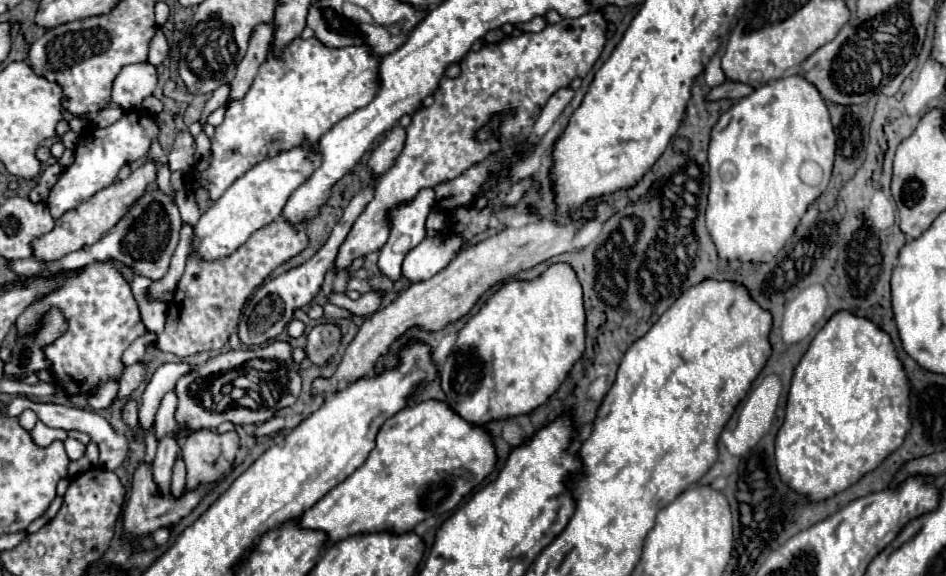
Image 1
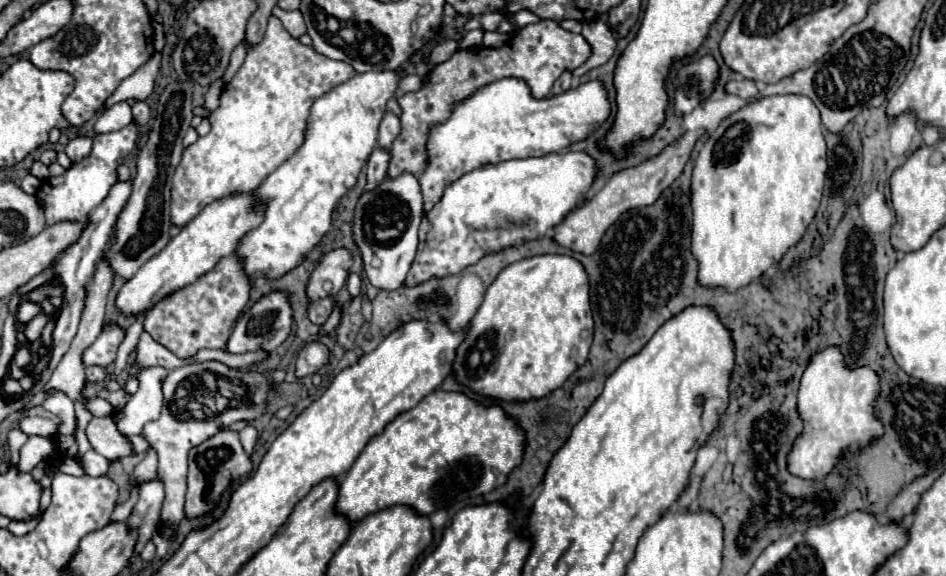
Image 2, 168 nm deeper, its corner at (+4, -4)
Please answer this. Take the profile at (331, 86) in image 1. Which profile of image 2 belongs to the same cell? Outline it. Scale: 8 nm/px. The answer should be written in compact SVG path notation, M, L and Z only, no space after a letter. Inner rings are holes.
M271 16L263 40L247 48L243 66L225 84L221 104L209 116L211 132L187 146L181 164L175 168L171 224L183 228L207 204L257 188L301 144L301 128L305 128L305 116L309 116L313 100L353 76L355 70L349 64L303 46L285 32L277 16Z

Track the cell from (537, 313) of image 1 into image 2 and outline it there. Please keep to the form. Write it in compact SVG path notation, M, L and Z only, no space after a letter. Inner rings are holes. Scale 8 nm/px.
M565 254L531 256L507 266L487 288L485 300L457 348L453 372L461 384L483 396L501 400L547 396L587 360L591 332L589 276L583 264ZM521 328L527 336L539 336L539 344L523 336Z

